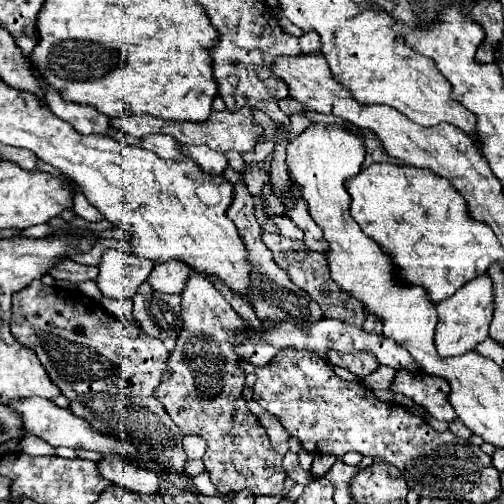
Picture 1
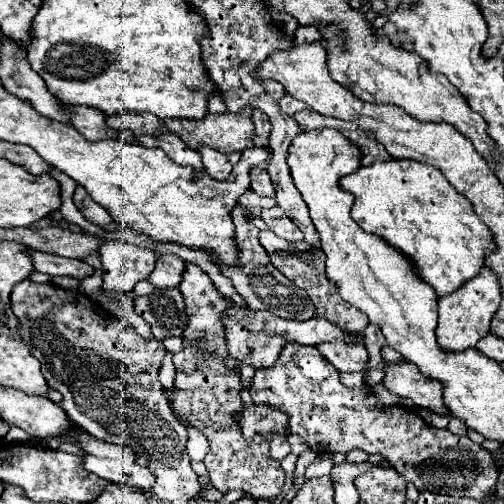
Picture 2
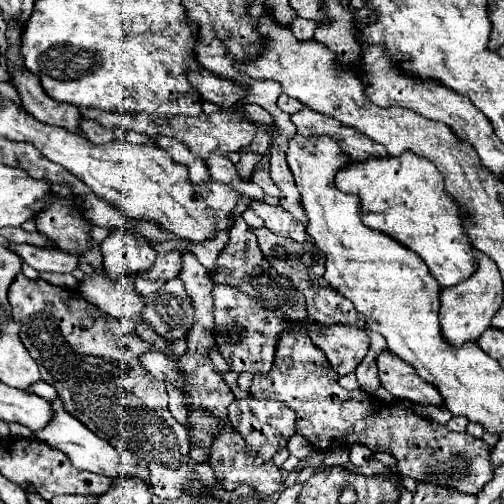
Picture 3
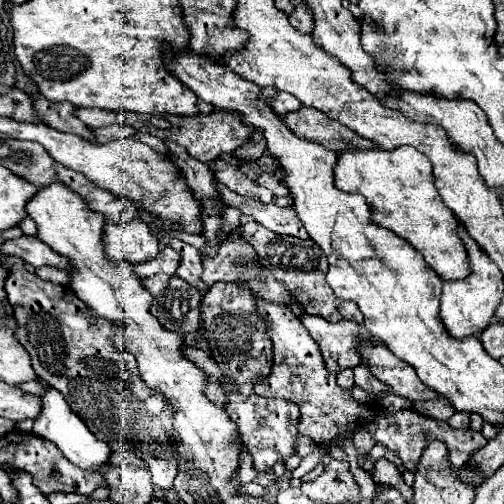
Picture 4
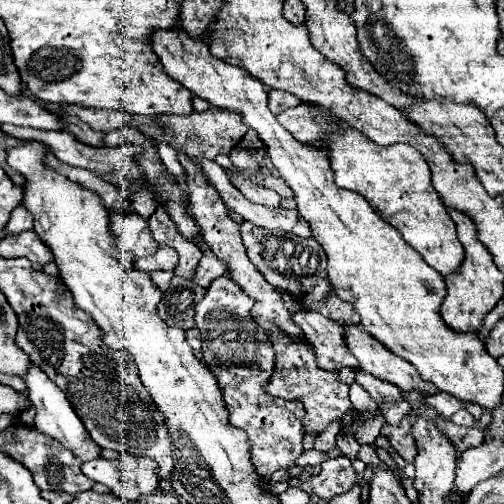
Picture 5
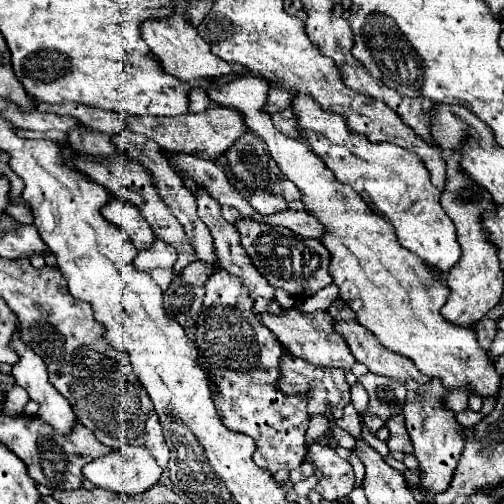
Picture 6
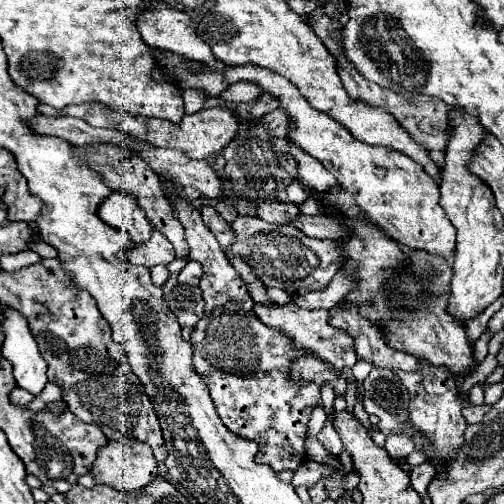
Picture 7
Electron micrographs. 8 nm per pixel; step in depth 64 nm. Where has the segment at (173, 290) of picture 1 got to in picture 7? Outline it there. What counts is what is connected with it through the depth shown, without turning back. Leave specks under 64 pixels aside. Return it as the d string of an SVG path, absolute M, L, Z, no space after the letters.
M152 228L150 240L144 244L134 244L134 248L126 250L126 256L130 264L152 268L156 264L170 264L176 254L168 238L162 232L156 232L156 228Z

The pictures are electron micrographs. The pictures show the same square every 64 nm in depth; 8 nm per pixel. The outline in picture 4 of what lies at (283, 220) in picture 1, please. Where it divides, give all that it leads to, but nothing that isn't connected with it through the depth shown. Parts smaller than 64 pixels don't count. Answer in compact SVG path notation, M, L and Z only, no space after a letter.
M216 184L216 186L228 206L238 208L242 214L252 216L264 228L268 228L276 234L296 236L300 240L308 238L308 232L304 232L304 224L300 224L300 218L296 216L294 208L280 208L276 204L262 204L258 200L244 198L244 196L232 192L230 188L224 188L224 184Z

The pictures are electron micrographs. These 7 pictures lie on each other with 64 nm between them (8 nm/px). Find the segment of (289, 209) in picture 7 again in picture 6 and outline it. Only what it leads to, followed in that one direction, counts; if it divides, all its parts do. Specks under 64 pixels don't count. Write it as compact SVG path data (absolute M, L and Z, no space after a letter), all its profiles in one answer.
M254 190L252 198L250 198L250 204L260 216L272 216L276 212L286 212L288 210L288 202L282 196L274 196L266 190Z

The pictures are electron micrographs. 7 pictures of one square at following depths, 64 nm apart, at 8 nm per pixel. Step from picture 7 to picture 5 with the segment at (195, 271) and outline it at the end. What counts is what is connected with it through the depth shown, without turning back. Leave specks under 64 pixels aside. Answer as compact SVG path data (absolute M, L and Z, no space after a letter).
M198 239L196 242L200 244L203 256L200 259L198 268L196 268L196 272L194 272L194 276L192 276L192 282L194 282L194 284L200 284L202 288L208 288L214 278L226 274L226 264L220 262L220 260L212 254L212 251L202 239Z

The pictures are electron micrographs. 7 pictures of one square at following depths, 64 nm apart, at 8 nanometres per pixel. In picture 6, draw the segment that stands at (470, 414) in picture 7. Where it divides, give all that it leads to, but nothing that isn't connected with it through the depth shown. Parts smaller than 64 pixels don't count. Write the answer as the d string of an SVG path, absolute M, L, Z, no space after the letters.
M466 408L466 410L462 410L462 412L456 414L456 420L458 420L464 428L472 428L474 424L478 424L478 422L482 420L482 412L474 412L474 410Z

